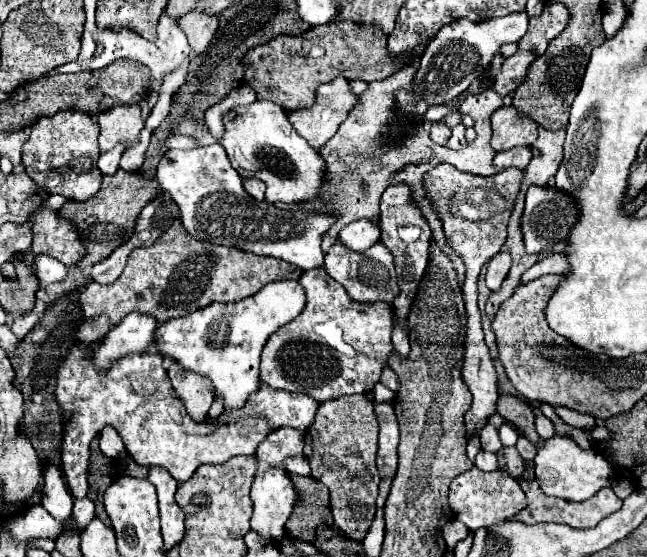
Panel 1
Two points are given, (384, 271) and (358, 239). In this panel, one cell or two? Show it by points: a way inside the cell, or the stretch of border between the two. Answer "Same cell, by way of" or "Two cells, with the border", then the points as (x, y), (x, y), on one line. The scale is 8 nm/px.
Two cells, with the border (337, 242), (340, 242), (341, 246), (346, 247), (346, 249), (354, 251), (354, 253), (365, 253), (370, 247), (379, 242)

